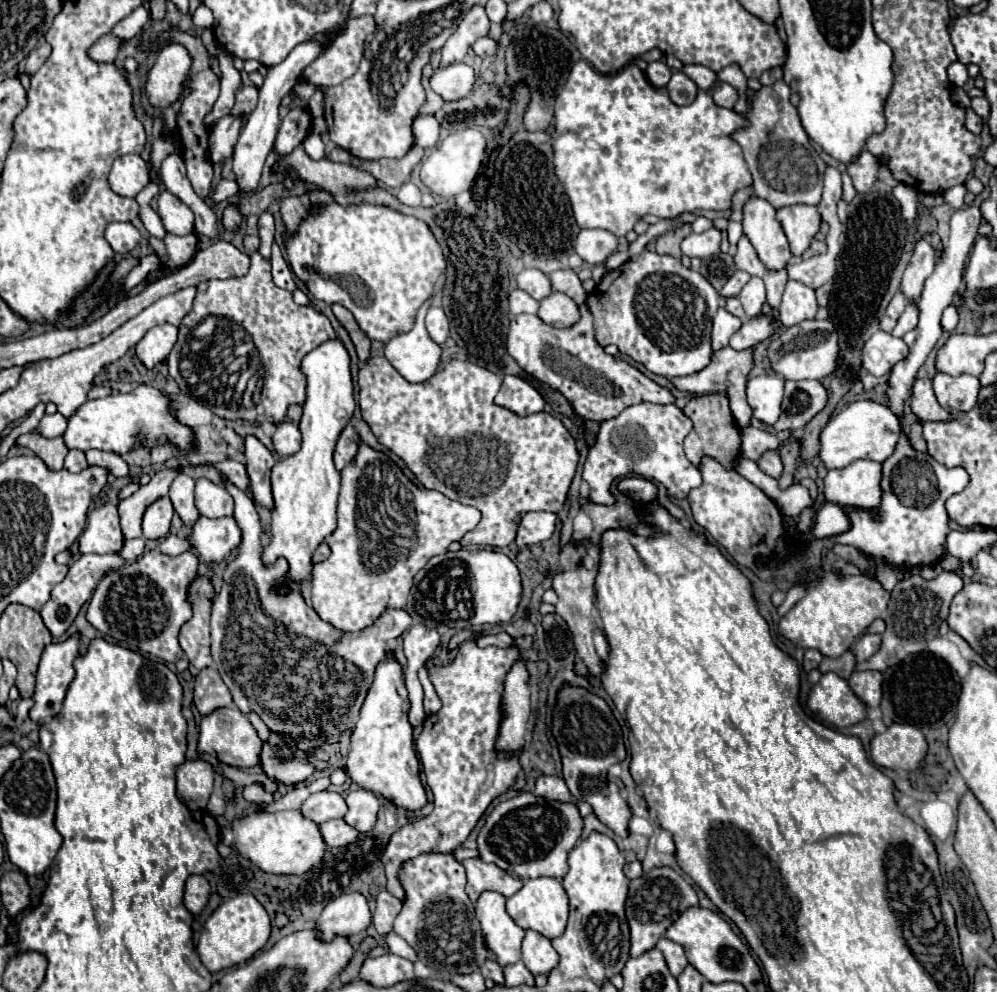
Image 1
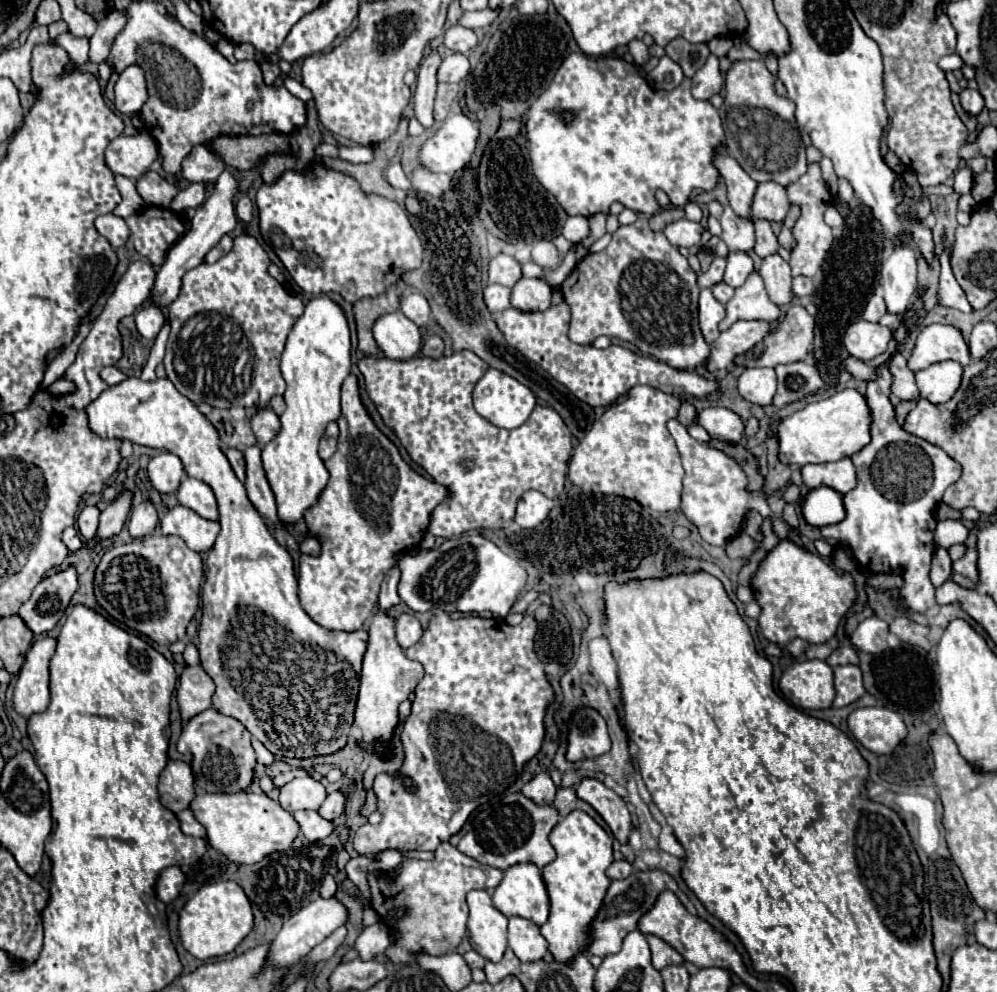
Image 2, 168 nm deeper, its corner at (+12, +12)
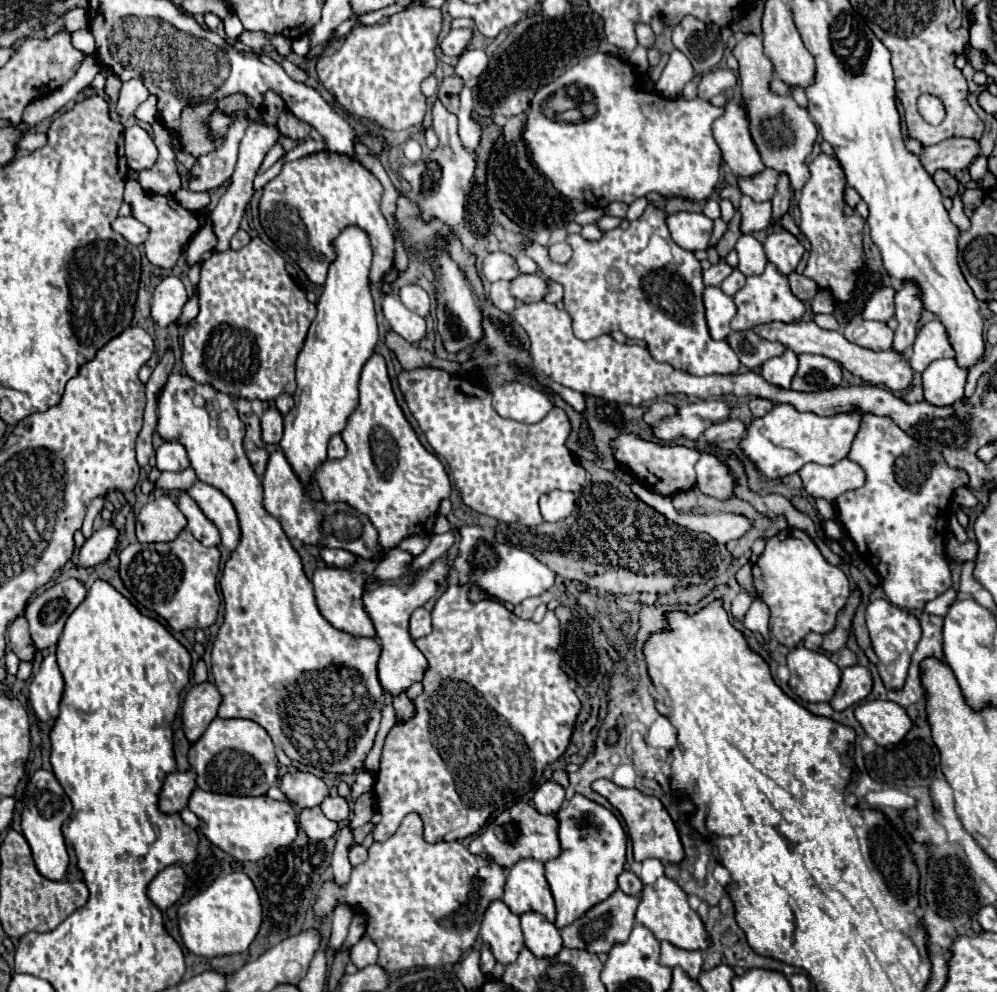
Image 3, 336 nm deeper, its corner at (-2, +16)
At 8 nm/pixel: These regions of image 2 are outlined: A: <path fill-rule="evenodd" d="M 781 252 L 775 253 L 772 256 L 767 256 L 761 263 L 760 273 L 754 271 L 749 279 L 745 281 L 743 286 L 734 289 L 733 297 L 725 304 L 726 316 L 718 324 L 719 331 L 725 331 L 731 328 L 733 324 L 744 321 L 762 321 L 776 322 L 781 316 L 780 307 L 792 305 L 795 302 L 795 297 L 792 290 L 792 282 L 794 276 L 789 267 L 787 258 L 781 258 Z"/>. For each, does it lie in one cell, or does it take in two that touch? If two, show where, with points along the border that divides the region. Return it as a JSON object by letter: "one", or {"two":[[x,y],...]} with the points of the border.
{"A":{"two":[[760,273],[759,275],[768,297],[780,306]]}}

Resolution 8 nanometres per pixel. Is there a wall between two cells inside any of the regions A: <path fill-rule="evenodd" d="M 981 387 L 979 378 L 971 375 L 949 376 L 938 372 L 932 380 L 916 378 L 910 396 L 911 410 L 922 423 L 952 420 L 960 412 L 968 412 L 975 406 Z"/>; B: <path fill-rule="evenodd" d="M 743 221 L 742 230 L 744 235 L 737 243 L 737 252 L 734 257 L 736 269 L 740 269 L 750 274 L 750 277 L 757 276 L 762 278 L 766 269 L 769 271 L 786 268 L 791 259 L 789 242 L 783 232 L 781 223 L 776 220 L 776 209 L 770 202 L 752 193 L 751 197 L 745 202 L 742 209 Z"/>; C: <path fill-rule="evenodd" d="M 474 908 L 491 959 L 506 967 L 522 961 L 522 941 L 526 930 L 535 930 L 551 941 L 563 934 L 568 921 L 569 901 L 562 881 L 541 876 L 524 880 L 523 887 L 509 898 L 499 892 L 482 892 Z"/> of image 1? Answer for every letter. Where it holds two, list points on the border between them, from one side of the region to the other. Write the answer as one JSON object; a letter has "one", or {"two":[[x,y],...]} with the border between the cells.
{"A":{"two":[[932,380],[932,391],[938,403],[955,415]]},"B":{"two":[[743,235],[748,239],[766,268]]},"C":{"two":[[506,898],[506,913],[525,930]]}}

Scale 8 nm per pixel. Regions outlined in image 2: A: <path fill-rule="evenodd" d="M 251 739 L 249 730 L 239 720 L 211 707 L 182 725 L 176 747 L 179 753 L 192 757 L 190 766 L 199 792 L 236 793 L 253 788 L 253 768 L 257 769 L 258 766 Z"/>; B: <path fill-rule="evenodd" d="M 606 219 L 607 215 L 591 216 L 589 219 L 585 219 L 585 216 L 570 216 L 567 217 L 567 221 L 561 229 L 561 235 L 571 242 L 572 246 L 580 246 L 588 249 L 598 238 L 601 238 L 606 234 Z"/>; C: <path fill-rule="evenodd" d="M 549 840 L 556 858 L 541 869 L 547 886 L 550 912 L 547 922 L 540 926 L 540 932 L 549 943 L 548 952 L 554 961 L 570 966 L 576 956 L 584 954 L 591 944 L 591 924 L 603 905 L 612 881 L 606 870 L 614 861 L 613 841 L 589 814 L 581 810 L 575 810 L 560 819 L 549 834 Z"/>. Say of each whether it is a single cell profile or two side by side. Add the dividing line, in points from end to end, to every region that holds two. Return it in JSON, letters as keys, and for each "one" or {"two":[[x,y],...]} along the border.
{"A":"one","B":{"two":[[589,219],[588,226],[590,232],[578,245]]},"C":"one"}

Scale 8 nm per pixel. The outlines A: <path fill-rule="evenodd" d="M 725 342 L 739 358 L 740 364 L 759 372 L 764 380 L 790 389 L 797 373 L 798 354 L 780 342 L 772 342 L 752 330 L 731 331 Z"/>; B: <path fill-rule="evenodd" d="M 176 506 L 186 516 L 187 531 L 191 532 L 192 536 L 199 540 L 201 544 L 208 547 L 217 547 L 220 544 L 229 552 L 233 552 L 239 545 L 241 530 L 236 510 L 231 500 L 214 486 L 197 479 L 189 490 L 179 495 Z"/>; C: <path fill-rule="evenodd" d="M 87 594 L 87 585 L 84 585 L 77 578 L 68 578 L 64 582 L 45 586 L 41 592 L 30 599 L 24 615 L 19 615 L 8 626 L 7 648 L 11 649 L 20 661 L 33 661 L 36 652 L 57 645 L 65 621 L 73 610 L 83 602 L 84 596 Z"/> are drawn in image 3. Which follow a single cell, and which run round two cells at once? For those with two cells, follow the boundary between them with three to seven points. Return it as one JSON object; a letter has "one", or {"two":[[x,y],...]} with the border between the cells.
{"A":{"two":[[786,348],[779,355],[772,356],[758,371]]},"B":{"two":[[185,491],[216,527],[220,543]]},"C":{"two":[[24,615],[28,624],[28,632],[32,639],[32,646],[36,651]]}}

